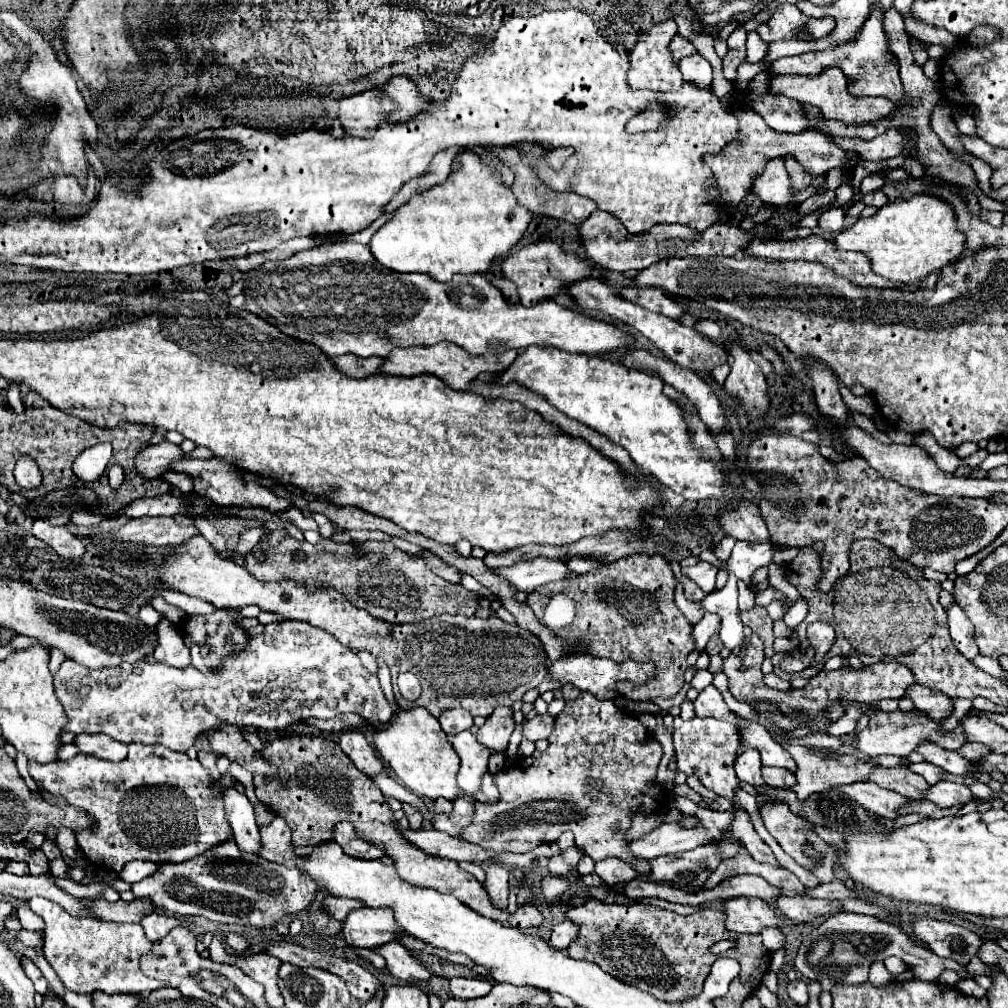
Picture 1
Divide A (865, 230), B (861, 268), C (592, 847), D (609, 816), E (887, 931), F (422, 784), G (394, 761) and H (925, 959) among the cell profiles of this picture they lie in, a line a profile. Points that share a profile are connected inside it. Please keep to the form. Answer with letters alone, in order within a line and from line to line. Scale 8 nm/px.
A
B
C D
E H
F G

